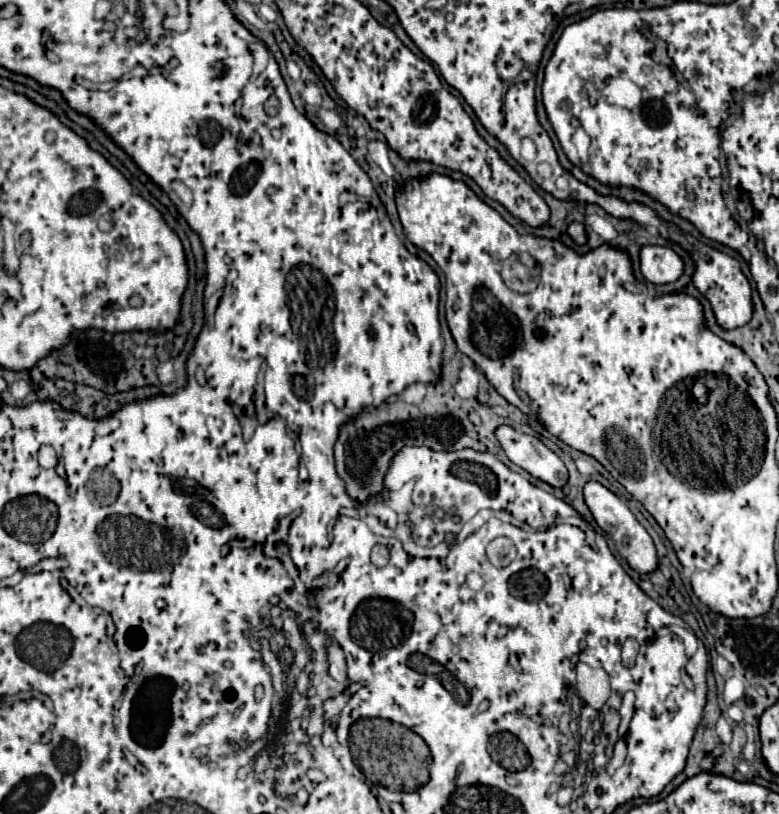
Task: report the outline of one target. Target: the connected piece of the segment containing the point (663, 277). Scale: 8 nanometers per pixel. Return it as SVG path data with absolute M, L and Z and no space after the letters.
M642 246L640 248L640 274L646 282L668 284L676 282L682 274L682 260L674 250L664 246Z

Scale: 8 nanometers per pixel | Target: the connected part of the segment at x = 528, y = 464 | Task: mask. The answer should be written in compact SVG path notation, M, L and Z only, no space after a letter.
M506 424L496 428L496 438L510 462L524 468L534 478L556 488L568 482L566 466L546 444L540 442L540 438L522 434Z

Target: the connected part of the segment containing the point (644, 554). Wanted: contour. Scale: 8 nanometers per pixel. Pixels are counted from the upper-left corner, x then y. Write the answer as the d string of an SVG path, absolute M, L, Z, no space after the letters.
M588 482L584 486L584 500L586 500L596 524L606 532L606 536L610 536L616 542L616 550L620 552L622 558L626 558L626 562L630 564L632 570L636 570L640 574L648 574L648 572L656 570L658 558L656 558L656 548L654 548L650 534L644 530L644 526L636 520L636 516L630 512L630 508L616 494L612 494L600 482Z

